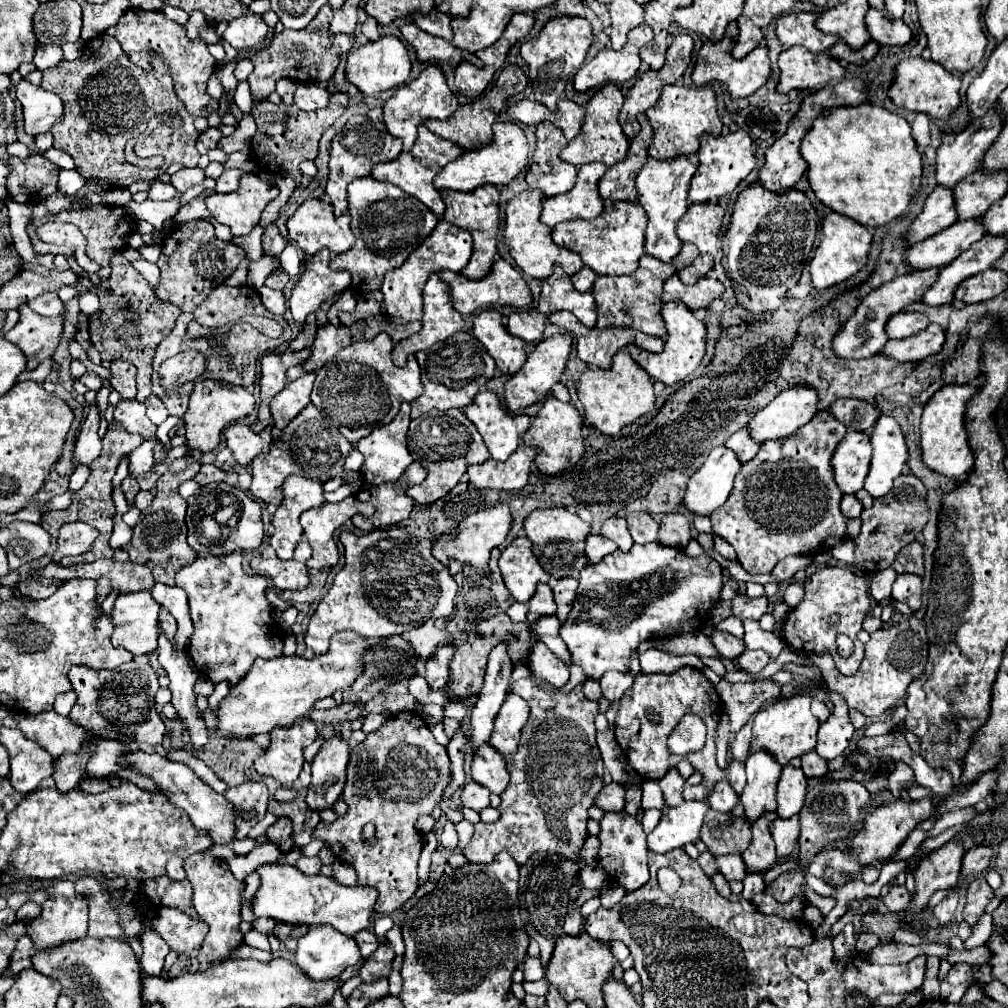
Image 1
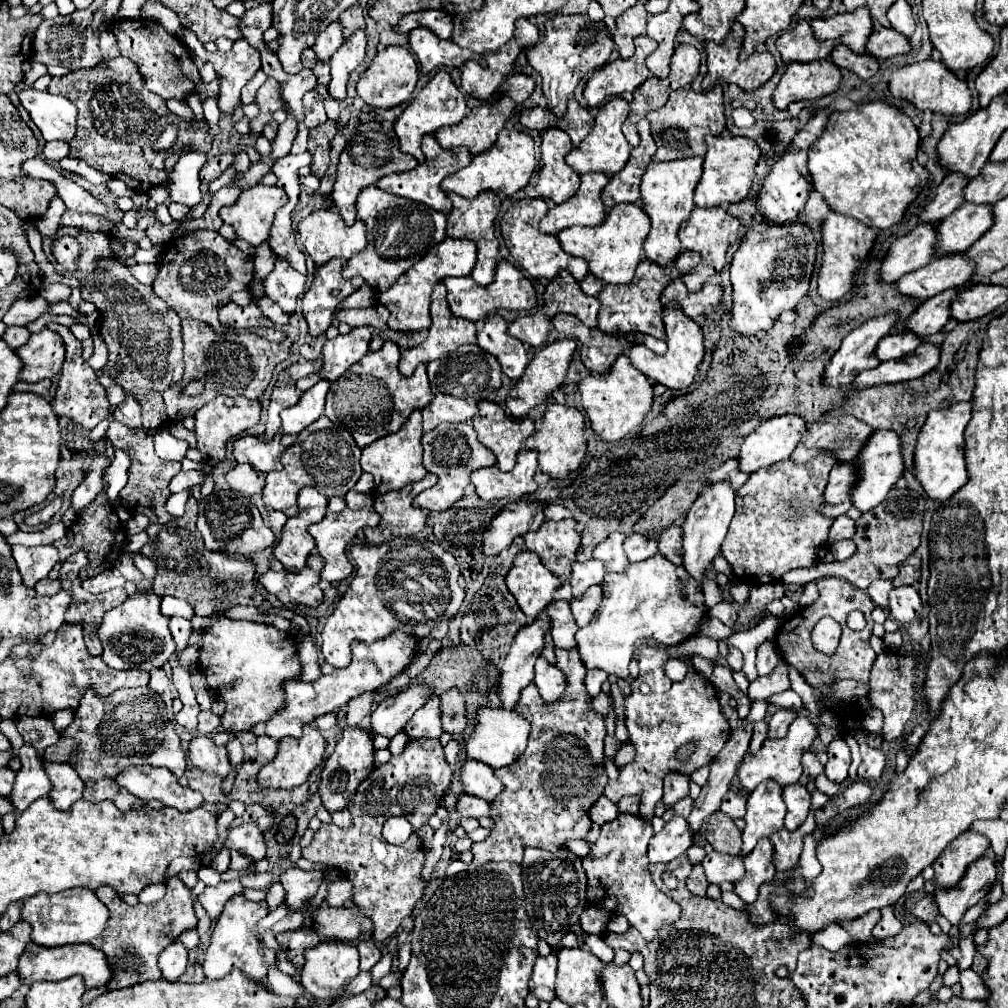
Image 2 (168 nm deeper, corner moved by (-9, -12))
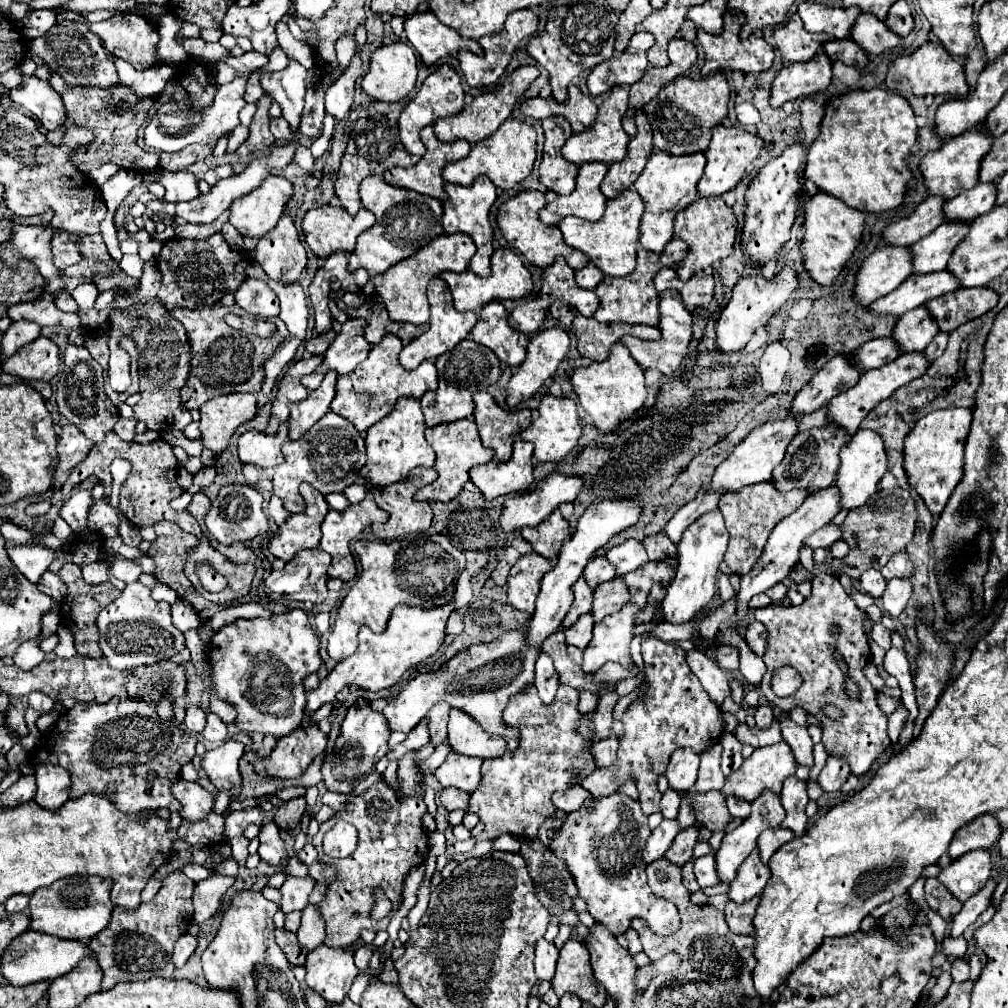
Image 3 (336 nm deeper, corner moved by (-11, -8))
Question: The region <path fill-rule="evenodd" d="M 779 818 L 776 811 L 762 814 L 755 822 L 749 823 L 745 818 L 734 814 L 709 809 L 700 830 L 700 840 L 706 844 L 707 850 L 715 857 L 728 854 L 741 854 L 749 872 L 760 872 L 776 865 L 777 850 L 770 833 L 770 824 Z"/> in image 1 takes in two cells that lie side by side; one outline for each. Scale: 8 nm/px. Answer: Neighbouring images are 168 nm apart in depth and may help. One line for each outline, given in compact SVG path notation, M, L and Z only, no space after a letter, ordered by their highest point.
M709 809L700 830L700 840L715 857L743 854L751 843L751 823L743 817Z
M771 811L762 814L751 823L751 843L741 854L749 872L762 873L776 865L777 850L770 833L770 824L776 818L779 818L776 811Z

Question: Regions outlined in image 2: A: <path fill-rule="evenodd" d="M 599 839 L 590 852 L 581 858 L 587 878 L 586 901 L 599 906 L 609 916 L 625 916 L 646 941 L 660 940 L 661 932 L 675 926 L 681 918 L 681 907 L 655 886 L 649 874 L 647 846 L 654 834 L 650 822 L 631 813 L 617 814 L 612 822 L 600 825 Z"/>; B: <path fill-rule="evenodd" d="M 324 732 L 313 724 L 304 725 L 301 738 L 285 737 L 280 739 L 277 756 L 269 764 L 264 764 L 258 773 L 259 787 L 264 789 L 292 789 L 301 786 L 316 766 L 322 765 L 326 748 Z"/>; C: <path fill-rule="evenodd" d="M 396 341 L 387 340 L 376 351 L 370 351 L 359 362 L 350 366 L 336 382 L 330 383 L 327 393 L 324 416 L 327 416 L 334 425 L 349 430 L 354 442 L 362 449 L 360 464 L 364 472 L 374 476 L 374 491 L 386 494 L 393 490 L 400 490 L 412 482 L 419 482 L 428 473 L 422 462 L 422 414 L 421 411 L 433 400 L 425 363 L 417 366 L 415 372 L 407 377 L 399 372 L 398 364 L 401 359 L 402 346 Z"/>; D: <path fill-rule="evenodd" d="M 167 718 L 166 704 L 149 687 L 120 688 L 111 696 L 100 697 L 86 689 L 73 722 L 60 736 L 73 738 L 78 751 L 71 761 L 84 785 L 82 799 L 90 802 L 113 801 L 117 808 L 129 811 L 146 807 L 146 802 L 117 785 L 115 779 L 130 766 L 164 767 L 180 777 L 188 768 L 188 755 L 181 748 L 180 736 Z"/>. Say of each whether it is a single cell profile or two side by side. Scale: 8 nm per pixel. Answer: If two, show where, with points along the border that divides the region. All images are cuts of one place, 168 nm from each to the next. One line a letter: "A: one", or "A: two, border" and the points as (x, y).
A: one
B: one
C: two, border (419, 410), (415, 409), (395, 432), (379, 437), (362, 449)
D: one

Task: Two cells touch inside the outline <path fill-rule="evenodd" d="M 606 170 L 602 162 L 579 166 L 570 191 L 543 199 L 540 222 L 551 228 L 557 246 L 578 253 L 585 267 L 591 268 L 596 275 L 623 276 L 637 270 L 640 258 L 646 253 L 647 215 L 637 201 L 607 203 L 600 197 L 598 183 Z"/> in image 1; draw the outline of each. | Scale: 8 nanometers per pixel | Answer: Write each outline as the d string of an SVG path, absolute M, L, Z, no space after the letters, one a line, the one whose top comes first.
M602 162L579 166L575 184L570 191L543 199L540 222L552 229L561 222L598 218L606 203L600 197L598 183L606 170L607 166Z
M616 201L605 203L605 208L593 220L572 220L561 222L551 229L553 242L579 254L585 267L591 268L596 275L623 276L637 270L639 260L646 253L645 230L647 215L637 201Z

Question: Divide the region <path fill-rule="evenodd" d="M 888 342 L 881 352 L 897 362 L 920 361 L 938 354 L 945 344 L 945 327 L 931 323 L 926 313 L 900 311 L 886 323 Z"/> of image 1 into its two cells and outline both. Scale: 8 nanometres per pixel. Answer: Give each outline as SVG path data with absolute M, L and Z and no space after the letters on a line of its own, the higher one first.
M900 311L890 316L888 323L886 323L885 332L889 339L901 340L918 334L930 323L926 313Z
M930 323L914 336L888 339L881 352L897 362L920 361L933 354L938 354L945 344L945 327Z

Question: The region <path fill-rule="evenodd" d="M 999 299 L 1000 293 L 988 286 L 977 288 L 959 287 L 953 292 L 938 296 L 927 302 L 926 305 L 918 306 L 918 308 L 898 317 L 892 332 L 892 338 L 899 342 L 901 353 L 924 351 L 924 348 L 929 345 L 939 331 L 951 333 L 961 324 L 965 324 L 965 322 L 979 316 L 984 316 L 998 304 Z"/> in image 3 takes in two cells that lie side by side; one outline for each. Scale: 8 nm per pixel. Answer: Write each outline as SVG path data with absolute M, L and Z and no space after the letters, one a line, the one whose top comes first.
M988 286L977 288L959 287L948 294L938 296L926 303L940 331L951 333L961 324L984 316L996 306L1000 293Z
M922 305L898 317L892 338L899 342L901 353L918 352L924 351L939 331L937 321Z

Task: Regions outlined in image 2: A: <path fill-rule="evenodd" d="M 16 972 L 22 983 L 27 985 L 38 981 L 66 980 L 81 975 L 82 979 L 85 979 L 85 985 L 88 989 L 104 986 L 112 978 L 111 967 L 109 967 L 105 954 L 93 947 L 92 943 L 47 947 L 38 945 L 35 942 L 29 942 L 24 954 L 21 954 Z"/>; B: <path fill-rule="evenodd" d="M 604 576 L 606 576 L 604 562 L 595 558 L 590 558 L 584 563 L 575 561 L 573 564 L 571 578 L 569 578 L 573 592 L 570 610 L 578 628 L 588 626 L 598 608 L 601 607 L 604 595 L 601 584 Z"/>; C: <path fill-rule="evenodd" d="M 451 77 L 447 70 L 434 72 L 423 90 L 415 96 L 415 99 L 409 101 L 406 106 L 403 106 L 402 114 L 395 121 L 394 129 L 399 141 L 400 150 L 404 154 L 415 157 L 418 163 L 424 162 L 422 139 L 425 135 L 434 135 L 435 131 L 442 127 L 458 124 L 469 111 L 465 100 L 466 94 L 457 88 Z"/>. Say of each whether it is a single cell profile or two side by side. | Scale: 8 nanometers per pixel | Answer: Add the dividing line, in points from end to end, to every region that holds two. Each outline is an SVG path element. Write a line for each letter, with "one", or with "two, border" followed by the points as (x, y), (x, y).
A: one
B: two, border (600, 585), (591, 585), (579, 598), (572, 598)
C: one

